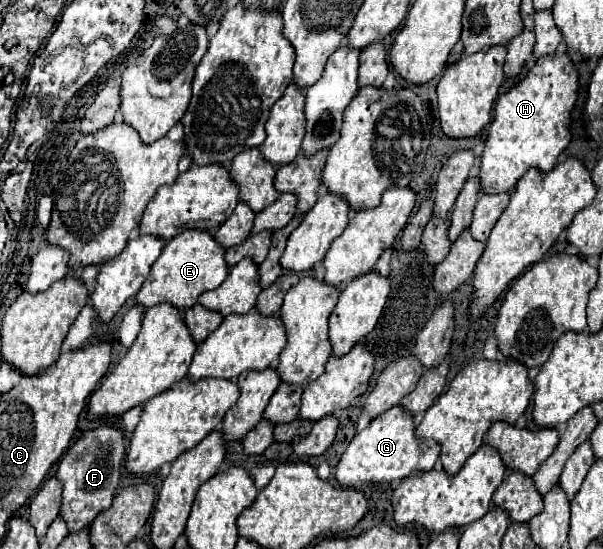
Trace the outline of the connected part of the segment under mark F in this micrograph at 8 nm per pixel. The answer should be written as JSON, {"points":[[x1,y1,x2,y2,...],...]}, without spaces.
{"points":[[102,423,100,427,82,435,68,453,62,457,56,477,62,483,62,503,60,503,60,517,66,521,70,533,78,533,88,529,98,513,110,509,114,491,120,483,122,461,124,461,124,435,114,425]]}

